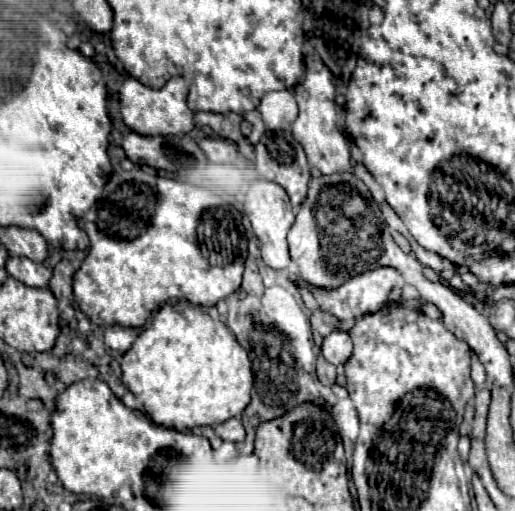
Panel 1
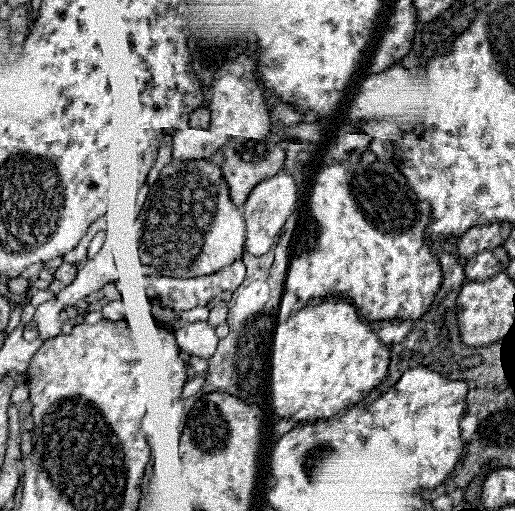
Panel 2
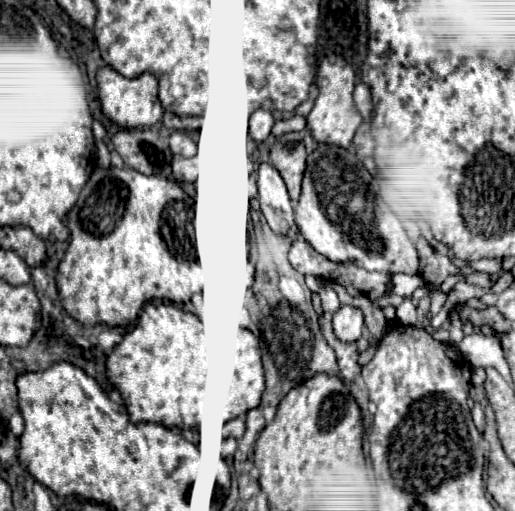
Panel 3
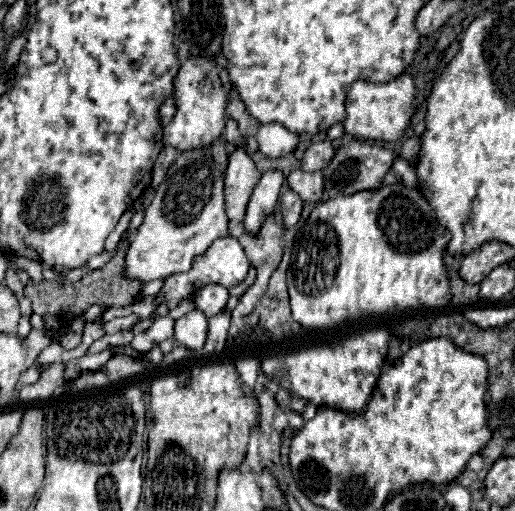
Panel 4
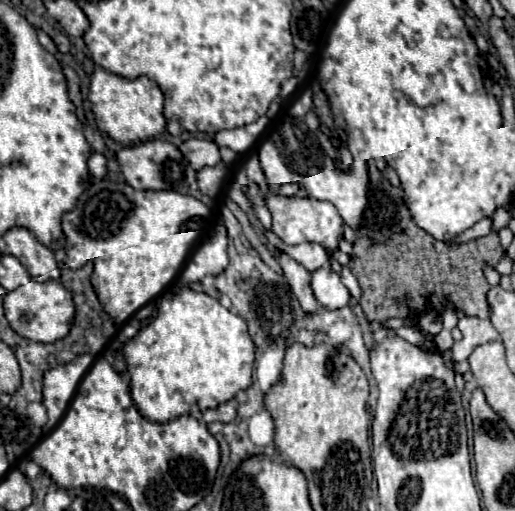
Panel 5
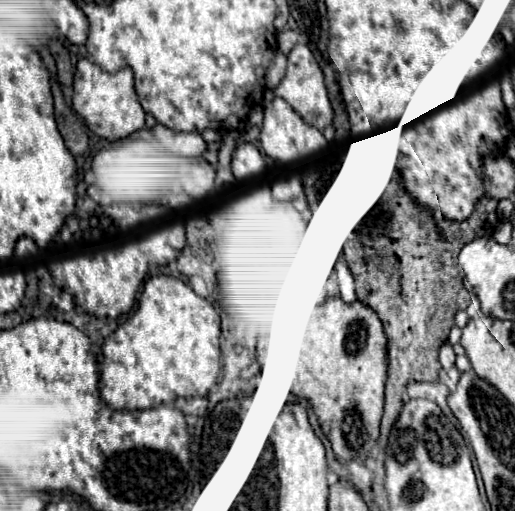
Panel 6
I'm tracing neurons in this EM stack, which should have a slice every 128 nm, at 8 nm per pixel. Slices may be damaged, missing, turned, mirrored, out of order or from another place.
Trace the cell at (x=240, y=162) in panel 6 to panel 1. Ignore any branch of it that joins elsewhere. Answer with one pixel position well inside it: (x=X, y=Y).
(x=267, y=207)

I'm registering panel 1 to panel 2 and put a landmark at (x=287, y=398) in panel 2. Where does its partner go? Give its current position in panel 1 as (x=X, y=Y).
(x=206, y=406)

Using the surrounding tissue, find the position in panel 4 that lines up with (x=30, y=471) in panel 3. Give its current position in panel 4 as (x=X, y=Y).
(x=468, y=455)

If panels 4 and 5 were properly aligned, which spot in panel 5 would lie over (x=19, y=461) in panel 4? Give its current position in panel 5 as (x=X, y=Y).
(x=498, y=462)

